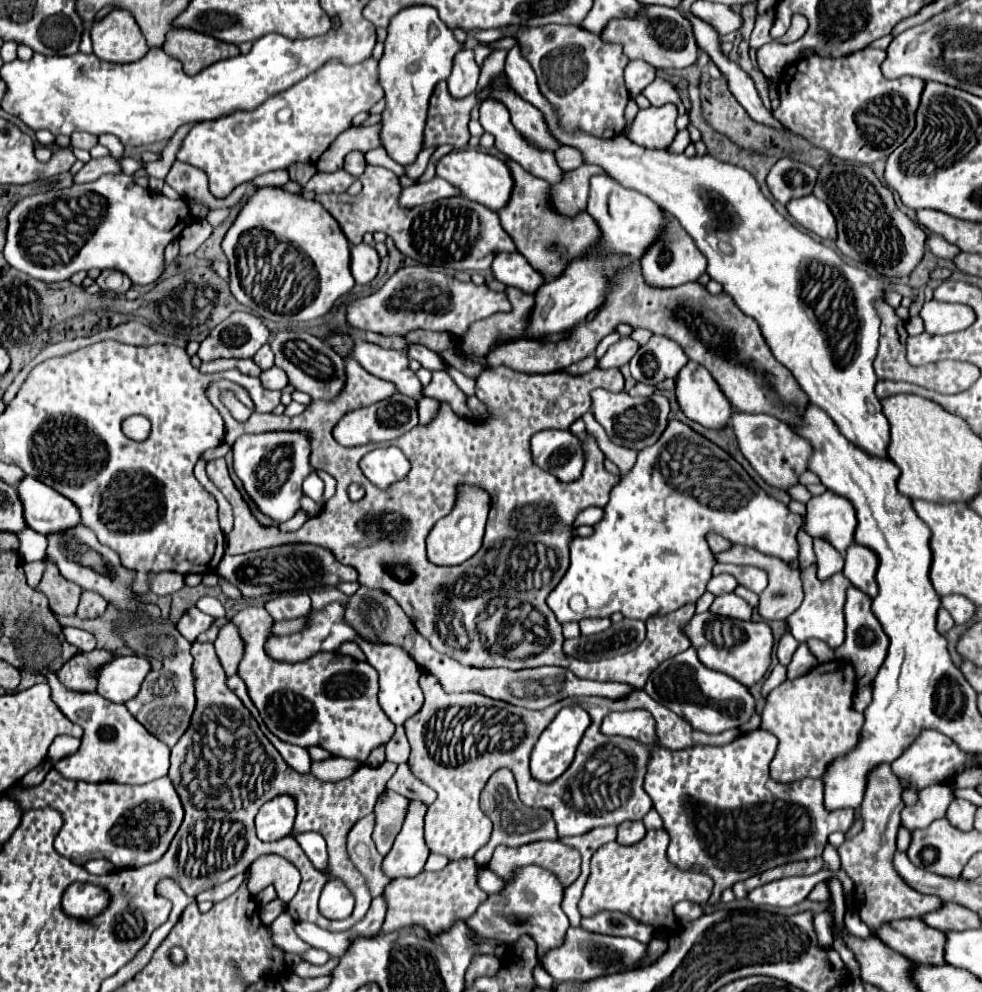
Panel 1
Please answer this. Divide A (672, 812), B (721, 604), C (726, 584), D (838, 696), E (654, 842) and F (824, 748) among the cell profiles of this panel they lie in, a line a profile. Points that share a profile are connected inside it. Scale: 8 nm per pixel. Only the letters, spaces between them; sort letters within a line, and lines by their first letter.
A
B
C
D F
E

